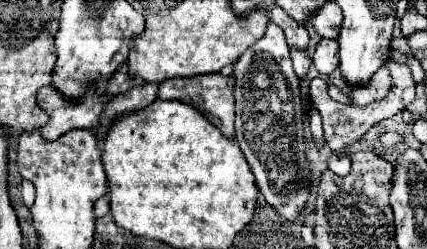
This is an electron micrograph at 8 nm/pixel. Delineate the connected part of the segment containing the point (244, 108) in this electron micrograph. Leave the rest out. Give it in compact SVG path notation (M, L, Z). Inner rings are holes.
M269 21L269 27L265 35L249 47L237 61L233 77L237 79L237 89L235 89L235 127L237 127L237 143L257 179L257 185L265 197L265 201L275 207L285 221L295 221L299 211L307 205L309 197L309 163L305 159L305 113L301 105L301 91L299 91L299 77L295 75L291 67L291 57L289 57L289 45L283 35L283 29Z

